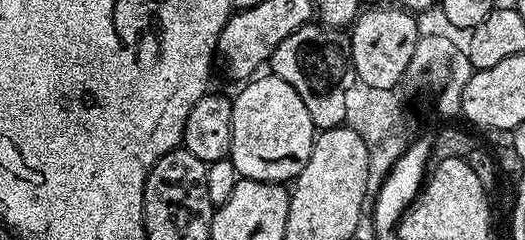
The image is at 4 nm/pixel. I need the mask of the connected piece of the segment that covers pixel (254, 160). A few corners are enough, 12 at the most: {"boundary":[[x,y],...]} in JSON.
{"boundary":[[274,75],[234,94],[231,151],[248,181],[291,183],[317,130]]}

